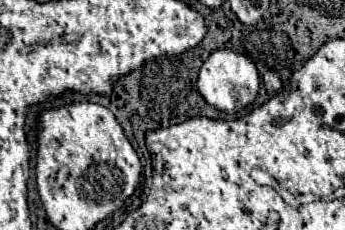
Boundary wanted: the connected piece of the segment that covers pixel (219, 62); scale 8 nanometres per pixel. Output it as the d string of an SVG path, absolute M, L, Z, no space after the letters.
M216 50L208 56L208 60L202 64L200 74L198 74L198 92L200 96L214 106L216 110L224 114L236 114L238 110L244 110L256 100L260 88L260 76L250 58L244 54L236 54L232 50Z

